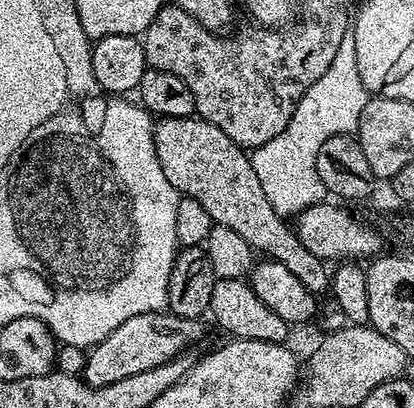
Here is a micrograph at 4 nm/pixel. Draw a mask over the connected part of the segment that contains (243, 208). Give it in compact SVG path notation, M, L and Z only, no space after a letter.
M198 117L160 118L155 123L155 152L165 177L169 177L169 185L173 185L180 196L198 201L205 213L209 213L212 224L233 229L233 233L249 241L252 252L259 254L260 251L260 256L285 265L285 269L296 274L301 285L305 285L312 295L322 296L322 291L326 292L330 288L328 264L313 257L313 253L301 245L288 220L278 215L269 203L269 198L265 197L251 164L250 154L236 145L228 135L221 133L217 125Z

